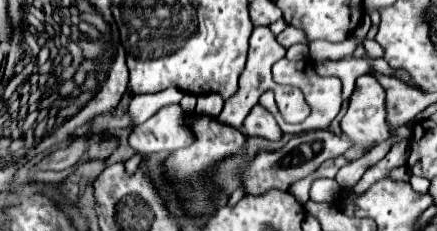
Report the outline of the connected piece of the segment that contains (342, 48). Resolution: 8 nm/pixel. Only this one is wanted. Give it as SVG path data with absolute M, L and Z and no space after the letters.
M353 36L345 42L339 42L339 44L333 44L333 42L325 42L325 40L317 40L317 42L309 42L309 48L311 48L311 58L317 62L317 60L341 60L345 56L349 56L355 48L355 40Z

